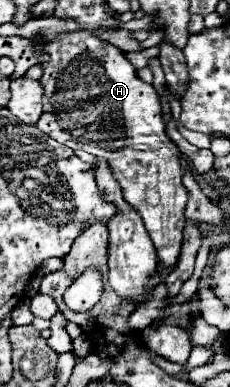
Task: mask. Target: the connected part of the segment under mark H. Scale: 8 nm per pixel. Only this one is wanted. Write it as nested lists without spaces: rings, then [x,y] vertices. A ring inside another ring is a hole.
[[[79,30],[71,34],[59,34],[55,40],[41,46],[43,52],[51,56],[49,62],[43,64],[41,84],[45,88],[43,94],[43,116],[35,124],[39,130],[49,134],[53,140],[69,146],[71,150],[87,150],[93,156],[103,156],[109,160],[109,166],[123,190],[123,198],[139,212],[143,224],[155,244],[159,264],[163,268],[175,266],[181,242],[183,242],[183,226],[185,226],[185,204],[187,190],[181,184],[181,164],[179,164],[179,148],[165,134],[165,122],[161,116],[161,104],[155,88],[145,84],[137,74],[125,54],[101,42],[97,36]]]

